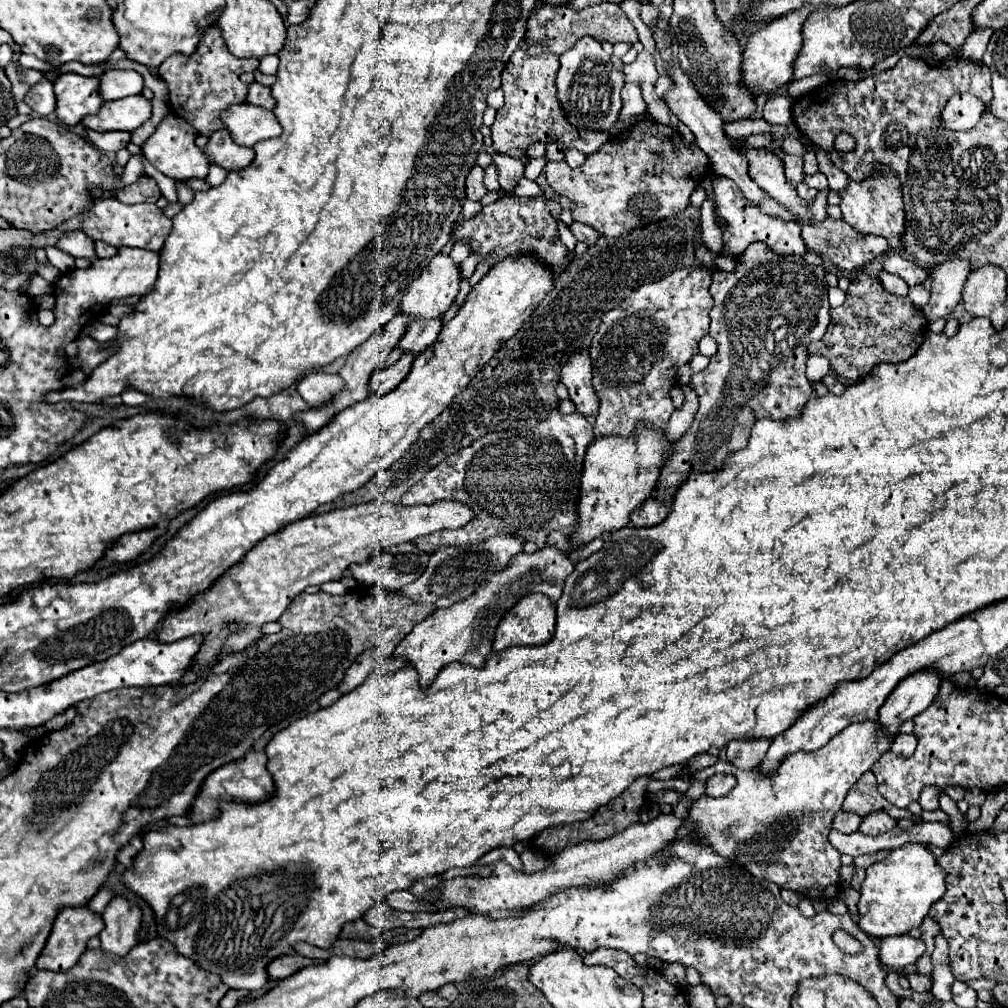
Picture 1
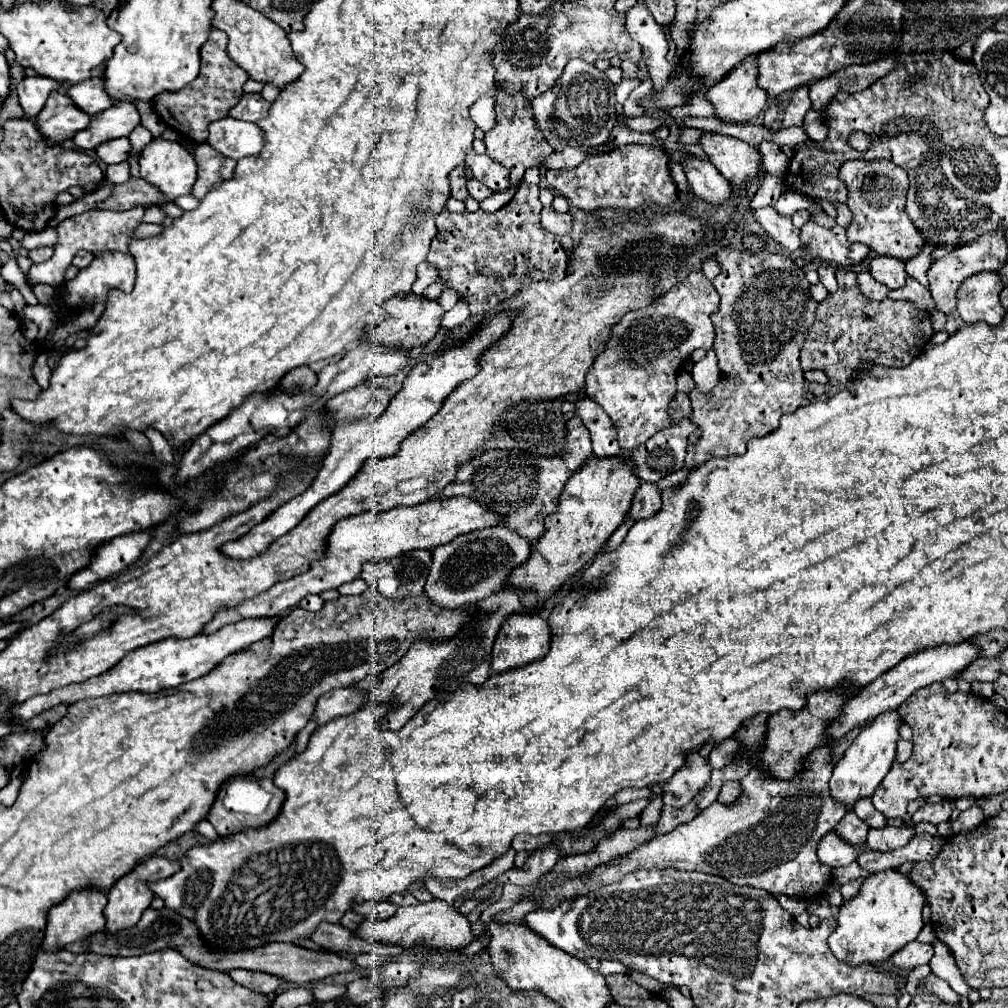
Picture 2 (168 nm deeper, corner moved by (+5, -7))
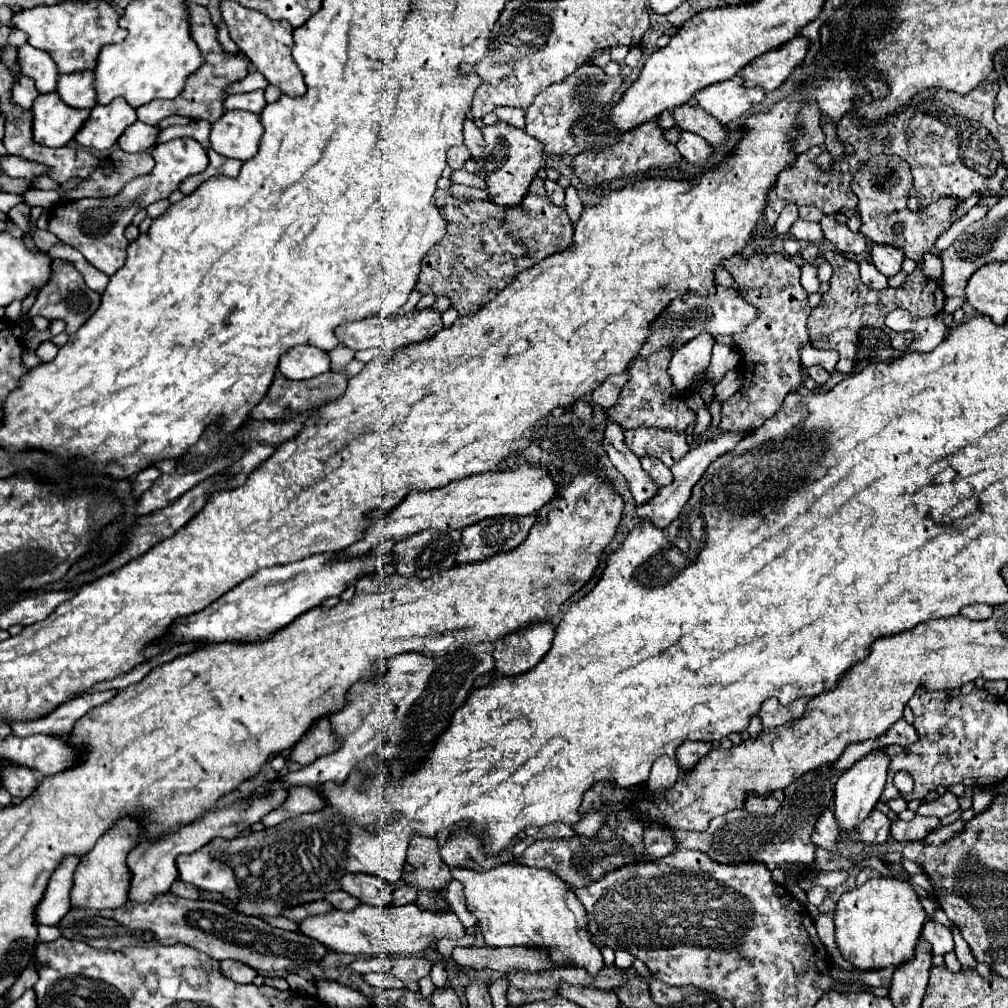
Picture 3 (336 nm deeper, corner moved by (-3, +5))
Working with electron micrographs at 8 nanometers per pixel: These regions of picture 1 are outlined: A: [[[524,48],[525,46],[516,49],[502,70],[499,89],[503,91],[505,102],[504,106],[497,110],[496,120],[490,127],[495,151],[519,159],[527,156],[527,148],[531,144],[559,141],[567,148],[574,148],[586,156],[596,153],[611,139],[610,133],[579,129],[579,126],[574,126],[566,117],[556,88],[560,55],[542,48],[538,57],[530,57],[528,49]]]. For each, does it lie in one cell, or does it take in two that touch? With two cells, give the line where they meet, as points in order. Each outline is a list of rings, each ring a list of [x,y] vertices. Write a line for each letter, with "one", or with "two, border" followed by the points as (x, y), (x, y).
A: one

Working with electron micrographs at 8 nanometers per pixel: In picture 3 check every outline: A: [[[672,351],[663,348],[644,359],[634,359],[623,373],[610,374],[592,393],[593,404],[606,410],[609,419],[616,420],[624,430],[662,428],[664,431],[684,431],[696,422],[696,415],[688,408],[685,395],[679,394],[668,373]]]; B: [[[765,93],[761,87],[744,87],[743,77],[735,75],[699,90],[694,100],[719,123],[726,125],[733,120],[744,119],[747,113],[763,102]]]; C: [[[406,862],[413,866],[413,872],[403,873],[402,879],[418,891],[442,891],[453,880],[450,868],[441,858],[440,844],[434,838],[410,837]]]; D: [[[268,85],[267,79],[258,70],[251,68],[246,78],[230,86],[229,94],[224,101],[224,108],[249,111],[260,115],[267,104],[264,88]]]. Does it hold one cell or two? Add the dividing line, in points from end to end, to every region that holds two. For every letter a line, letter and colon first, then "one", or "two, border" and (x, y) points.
A: two, border (629, 366), (630, 377), (623, 384), (615, 405), (606, 411)
B: one
C: one
D: two, border (263, 89), (258, 88), (229, 94)

